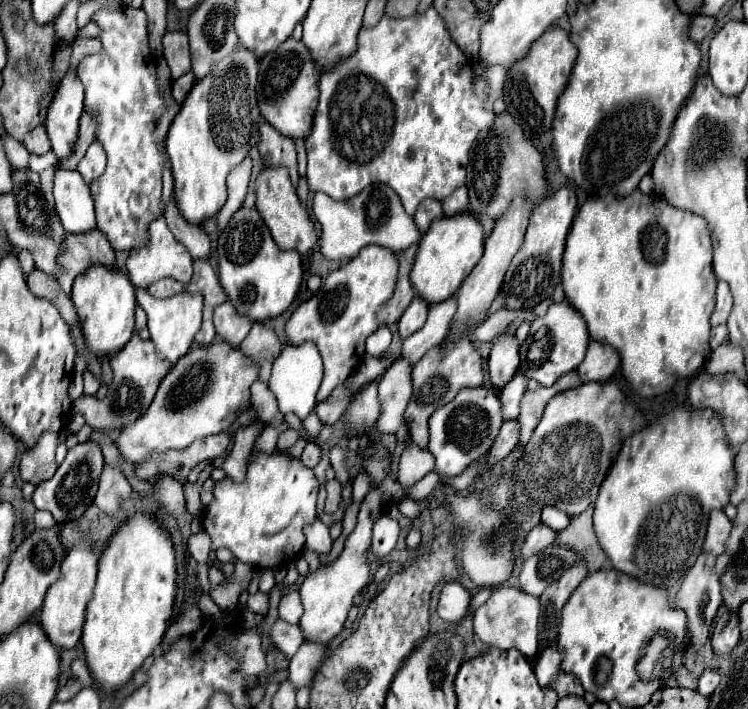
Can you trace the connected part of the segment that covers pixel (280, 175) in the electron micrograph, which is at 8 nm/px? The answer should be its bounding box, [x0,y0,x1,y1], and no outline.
[256,167,318,255]

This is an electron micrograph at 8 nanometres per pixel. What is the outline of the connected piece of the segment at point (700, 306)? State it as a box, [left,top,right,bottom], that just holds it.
[562,189,716,398]

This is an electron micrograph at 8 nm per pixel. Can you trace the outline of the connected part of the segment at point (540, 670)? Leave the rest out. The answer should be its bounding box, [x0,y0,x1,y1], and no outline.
[534,645,562,687]

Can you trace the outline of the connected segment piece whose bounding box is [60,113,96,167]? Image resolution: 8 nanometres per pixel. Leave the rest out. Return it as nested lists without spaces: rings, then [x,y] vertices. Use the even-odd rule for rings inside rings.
[[[84,113],[80,117],[80,129],[78,129],[78,137],[76,137],[70,161],[60,161],[60,167],[76,167],[94,139],[96,139],[96,121],[94,121],[94,117]]]

